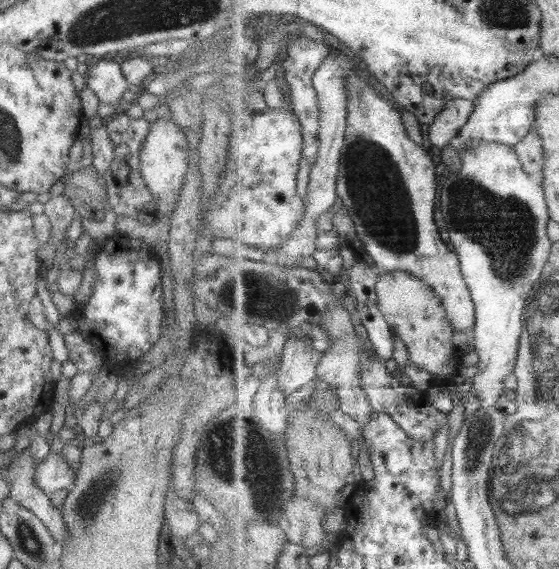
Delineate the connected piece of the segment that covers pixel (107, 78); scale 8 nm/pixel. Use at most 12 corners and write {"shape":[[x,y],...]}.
{"shape":[[98,59],[85,87],[100,103],[123,107],[120,64]]}

